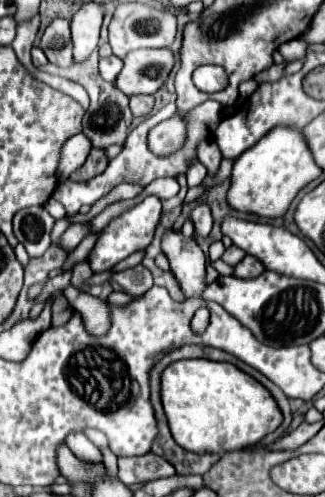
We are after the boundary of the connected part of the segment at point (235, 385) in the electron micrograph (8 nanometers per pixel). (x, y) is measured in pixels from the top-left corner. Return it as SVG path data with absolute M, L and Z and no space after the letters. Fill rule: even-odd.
M182 359L170 363L160 377L160 399L174 441L192 453L228 453L258 443L282 423L272 395L232 363Z

